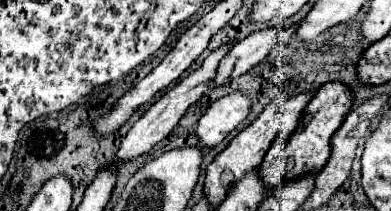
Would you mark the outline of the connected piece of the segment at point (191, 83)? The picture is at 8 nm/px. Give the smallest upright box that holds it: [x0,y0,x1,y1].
[116,45,230,163]

